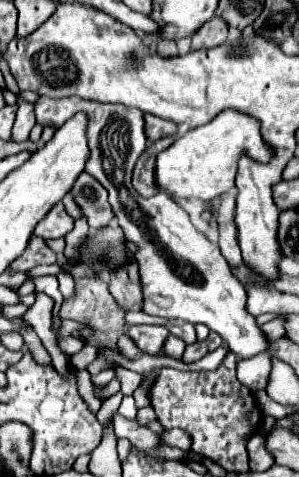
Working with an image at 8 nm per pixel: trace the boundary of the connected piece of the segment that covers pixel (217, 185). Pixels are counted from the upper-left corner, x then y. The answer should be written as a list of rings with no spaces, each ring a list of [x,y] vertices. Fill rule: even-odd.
[[[226,109],[210,123],[190,129],[180,139],[174,139],[174,143],[158,155],[156,185],[160,191],[176,199],[210,201],[234,187],[236,165],[242,153],[248,153],[252,159],[262,163],[272,157],[270,147],[266,147],[260,137],[260,123],[240,111]]]

